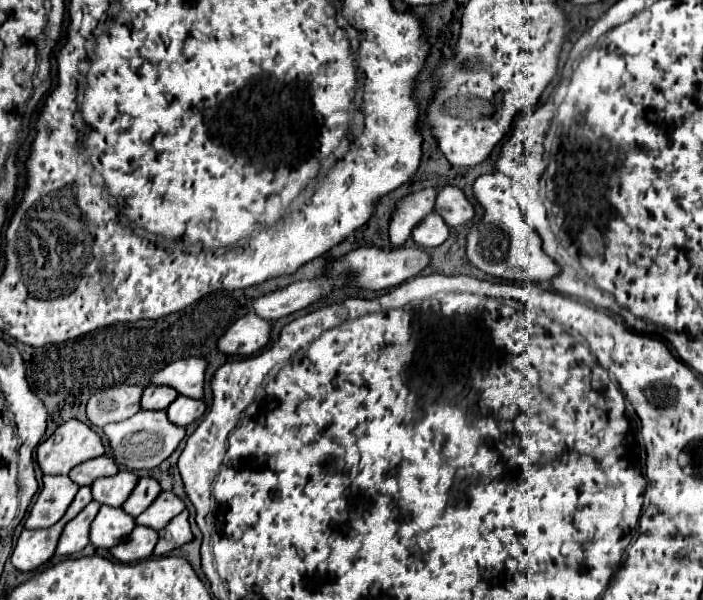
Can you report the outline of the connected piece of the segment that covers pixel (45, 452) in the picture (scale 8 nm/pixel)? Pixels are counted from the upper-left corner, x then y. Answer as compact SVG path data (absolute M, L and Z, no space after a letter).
M71 419L59 425L51 437L37 447L37 461L47 475L67 475L75 465L101 457L103 443L85 423Z

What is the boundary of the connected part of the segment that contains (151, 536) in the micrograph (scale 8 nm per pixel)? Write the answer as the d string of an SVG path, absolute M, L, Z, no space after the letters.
M137 525L131 531L129 541L123 541L123 543L111 547L109 553L121 563L133 563L133 561L141 561L141 559L151 557L155 543L157 543L157 531L151 531L149 527Z

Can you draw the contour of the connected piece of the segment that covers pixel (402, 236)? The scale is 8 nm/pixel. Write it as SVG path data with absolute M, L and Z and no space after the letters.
M421 189L417 193L409 193L401 197L391 213L389 221L389 239L395 247L403 245L411 235L411 229L433 211L437 189Z

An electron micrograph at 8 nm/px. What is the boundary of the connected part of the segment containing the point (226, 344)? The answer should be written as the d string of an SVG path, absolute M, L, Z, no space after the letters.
M247 313L237 319L217 341L217 349L223 355L253 355L263 349L269 341L271 321L255 317L255 313Z

